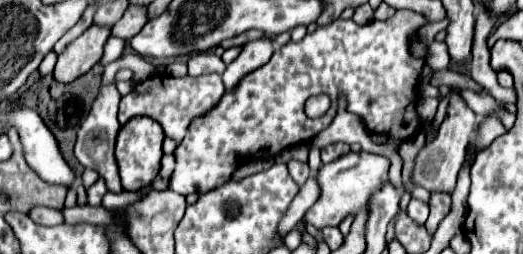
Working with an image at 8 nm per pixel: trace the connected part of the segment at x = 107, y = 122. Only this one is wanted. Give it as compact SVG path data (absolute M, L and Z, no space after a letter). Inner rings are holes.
M108 84L108 86L102 86L100 88L96 100L92 102L92 108L90 108L86 120L82 122L82 126L78 130L78 138L76 138L76 146L74 146L74 154L76 154L78 162L84 168L92 168L100 176L104 176L106 186L112 192L122 192L120 178L118 178L118 172L116 172L116 158L114 158L114 142L116 142L116 134L120 130L120 122L116 118L120 98L122 96L116 90L116 84Z

